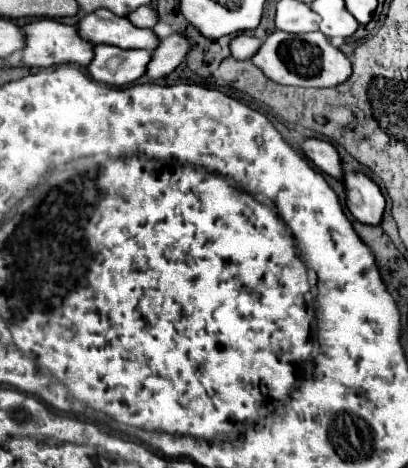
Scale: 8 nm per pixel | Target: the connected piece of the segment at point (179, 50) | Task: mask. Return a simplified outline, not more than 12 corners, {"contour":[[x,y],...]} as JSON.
{"contour":[[180,34],[162,38],[146,66],[148,78],[168,76],[188,52]]}

